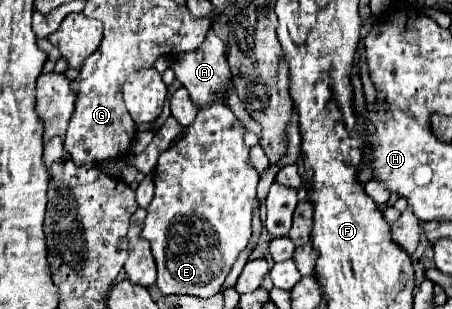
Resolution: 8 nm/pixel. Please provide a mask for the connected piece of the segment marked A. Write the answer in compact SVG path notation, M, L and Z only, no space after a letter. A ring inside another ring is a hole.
M210 29L210 33L206 35L206 41L202 41L202 45L198 49L194 49L194 53L180 53L170 61L170 67L176 73L176 79L188 89L192 101L198 107L210 105L216 99L214 97L216 91L230 89L230 67L226 63L224 51L226 51L224 41L216 35L214 29Z

